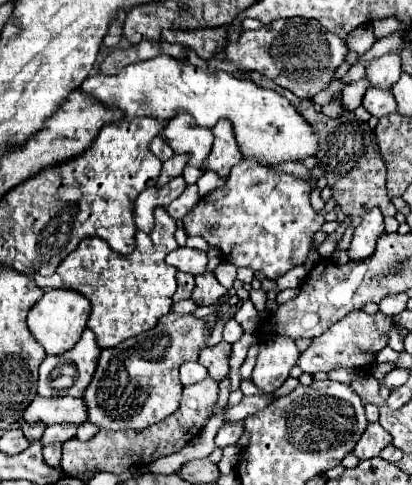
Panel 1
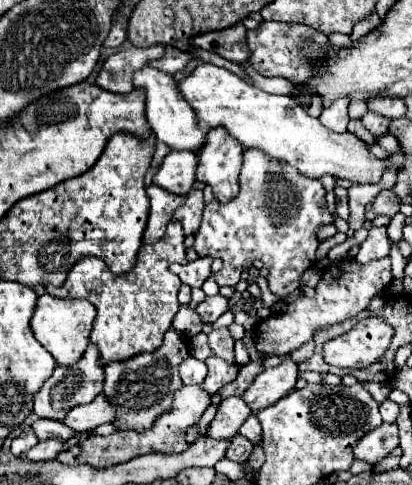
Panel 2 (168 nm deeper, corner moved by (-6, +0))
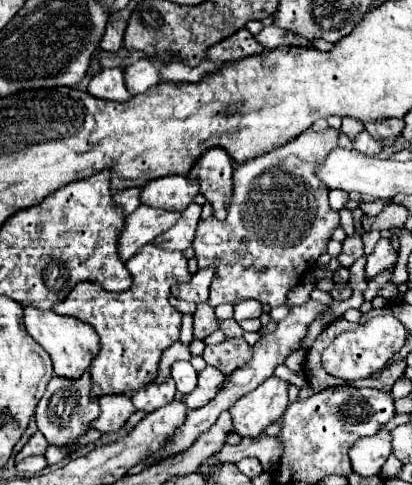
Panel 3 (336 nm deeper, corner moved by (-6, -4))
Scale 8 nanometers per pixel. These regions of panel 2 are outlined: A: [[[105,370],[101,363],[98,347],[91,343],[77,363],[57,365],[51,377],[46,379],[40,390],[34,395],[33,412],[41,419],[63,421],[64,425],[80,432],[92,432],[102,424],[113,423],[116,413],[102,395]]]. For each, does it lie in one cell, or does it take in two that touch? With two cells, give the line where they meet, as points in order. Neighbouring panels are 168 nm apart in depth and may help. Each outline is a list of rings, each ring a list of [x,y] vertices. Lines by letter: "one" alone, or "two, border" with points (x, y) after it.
A: two, border (101, 394), (98, 394), (87, 403), (73, 406), (64, 415), (63, 420)

